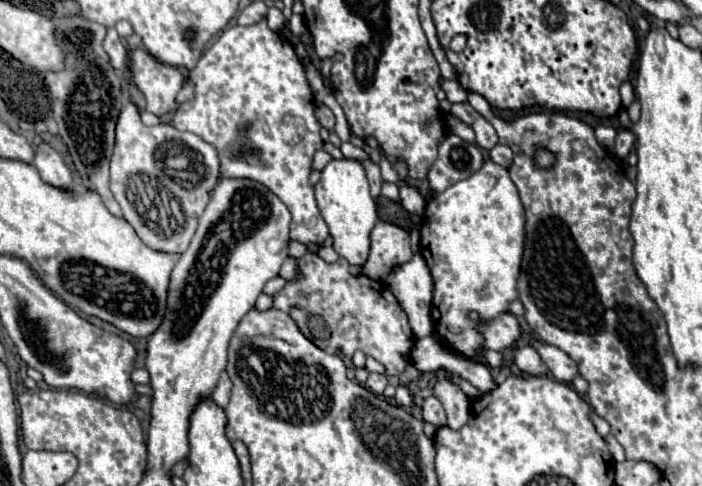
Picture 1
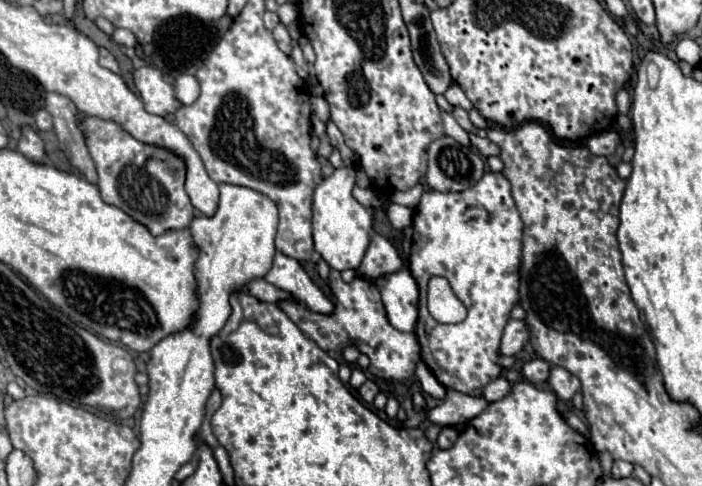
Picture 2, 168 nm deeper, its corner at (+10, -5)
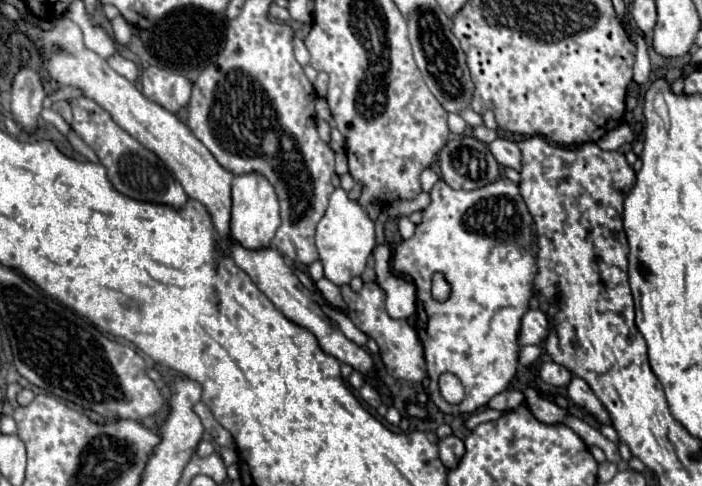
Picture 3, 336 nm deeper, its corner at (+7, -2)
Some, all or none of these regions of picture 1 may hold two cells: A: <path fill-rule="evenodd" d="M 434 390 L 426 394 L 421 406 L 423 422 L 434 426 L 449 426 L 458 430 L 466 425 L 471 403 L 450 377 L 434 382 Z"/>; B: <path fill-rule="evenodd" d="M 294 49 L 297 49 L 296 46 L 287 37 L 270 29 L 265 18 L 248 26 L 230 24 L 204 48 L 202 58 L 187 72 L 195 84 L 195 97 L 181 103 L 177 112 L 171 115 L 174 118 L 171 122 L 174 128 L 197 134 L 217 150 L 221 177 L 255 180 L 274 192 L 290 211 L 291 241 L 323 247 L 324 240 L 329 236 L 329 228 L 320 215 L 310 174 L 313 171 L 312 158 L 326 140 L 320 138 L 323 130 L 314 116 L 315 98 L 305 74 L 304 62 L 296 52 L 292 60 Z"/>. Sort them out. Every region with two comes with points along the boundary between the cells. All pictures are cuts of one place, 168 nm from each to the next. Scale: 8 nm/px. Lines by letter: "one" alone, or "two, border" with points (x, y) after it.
A: two, border (431, 392), (443, 405), (446, 424)
B: one

